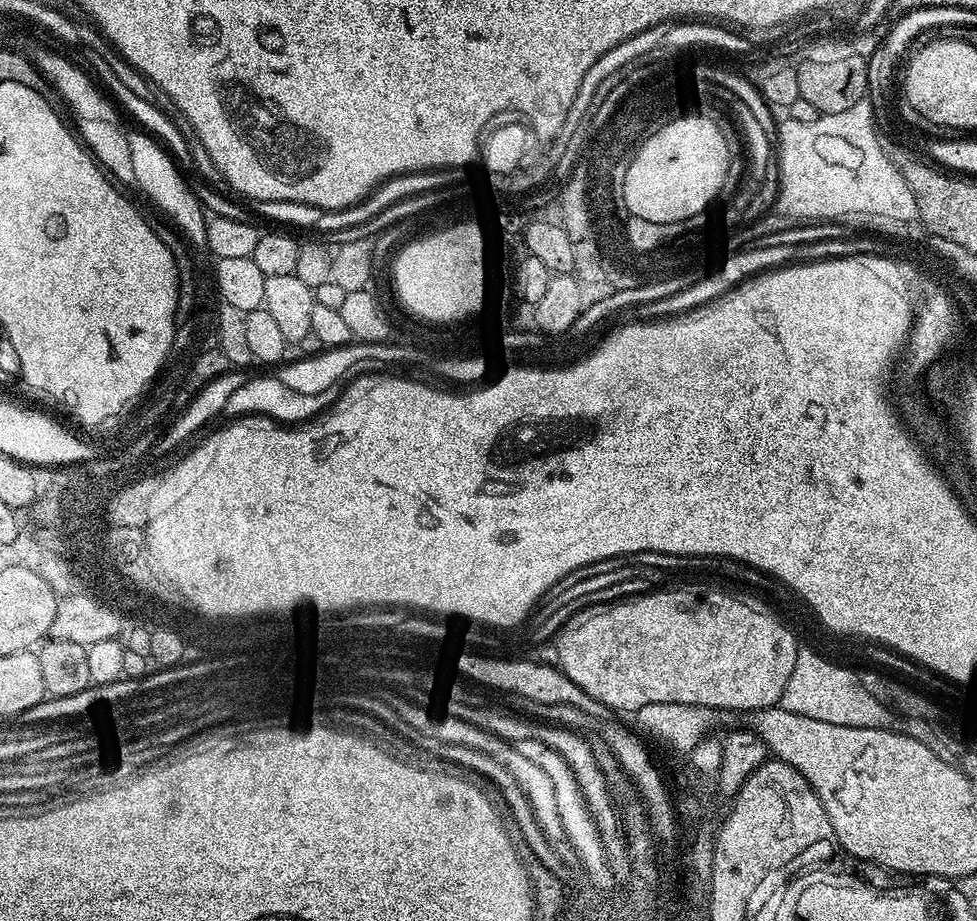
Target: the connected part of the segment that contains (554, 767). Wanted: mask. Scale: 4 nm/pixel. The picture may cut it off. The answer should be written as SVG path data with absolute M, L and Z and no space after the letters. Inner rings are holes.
M518 740L515 741L515 747L523 757L528 761L534 762L546 772L554 784L555 801L558 802L558 815L562 818L562 836L568 840L572 851L575 853L575 859L582 869L587 883L592 884L596 890L608 890L613 887L613 878L610 874L610 866L606 862L606 850L602 850L602 838L598 838L598 826L594 826L594 818L590 814L590 810L586 806L584 796L578 796L580 788L580 780L570 770L570 766L566 762L566 758L562 758L562 754L558 754L558 750L550 750L550 746L546 746L546 742L538 742L537 740Z

